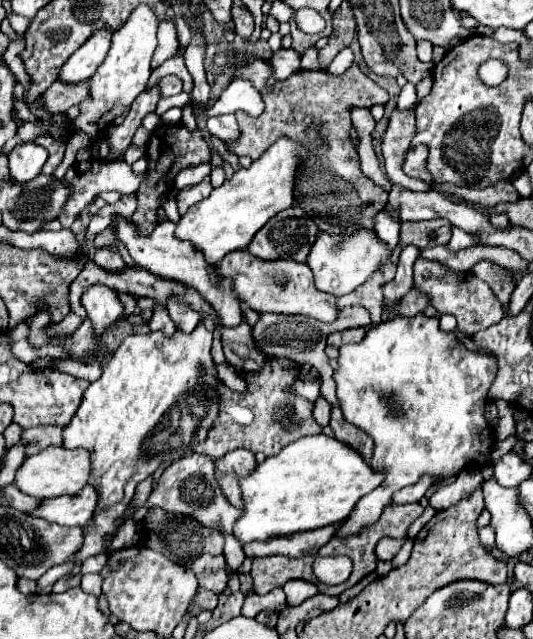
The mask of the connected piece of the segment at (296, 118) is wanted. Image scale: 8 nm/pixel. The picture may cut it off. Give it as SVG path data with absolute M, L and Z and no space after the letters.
M258 60L252 62L250 66L244 66L240 70L236 71L233 78L229 81L231 83L236 78L244 78L244 80L250 80L262 94L264 98L264 104L266 104L266 110L258 116L258 118L252 118L248 116L246 112L238 110L234 116L236 116L236 122L240 126L240 136L234 140L234 142L228 142L228 150L232 154L238 154L238 156L250 156L250 158L258 158L262 154L262 150L266 150L270 144L274 144L280 136L290 136L294 140L304 140L304 128L314 122L314 124L322 124L322 134L326 138L326 146L324 148L316 148L306 166L300 168L298 172L298 178L296 178L296 190L294 190L294 196L296 196L296 202L310 214L314 214L320 230L328 232L328 234L342 234L342 232L348 232L352 234L354 230L362 228L362 226L370 226L372 228L372 216L376 212L380 212L388 200L388 192L384 188L380 188L378 184L374 184L372 180L368 180L362 170L360 170L360 158L358 158L358 152L354 150L352 142L350 142L350 108L352 106L358 106L358 108L370 108L374 104L386 104L388 102L388 92L384 88L380 88L374 80L370 80L358 66L358 62L354 62L350 66L348 72L344 72L342 76L334 76L330 74L328 70L298 70L294 76L290 76L288 80L284 82L276 82L274 86L264 86L266 82L266 74L262 76L262 72L258 72Z

